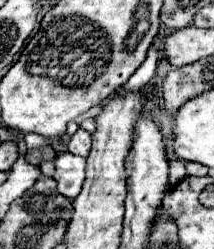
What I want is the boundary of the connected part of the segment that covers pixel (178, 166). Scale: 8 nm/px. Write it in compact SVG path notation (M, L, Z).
M171 160L169 162L169 184L175 186L179 180L185 178L185 164L181 160Z

